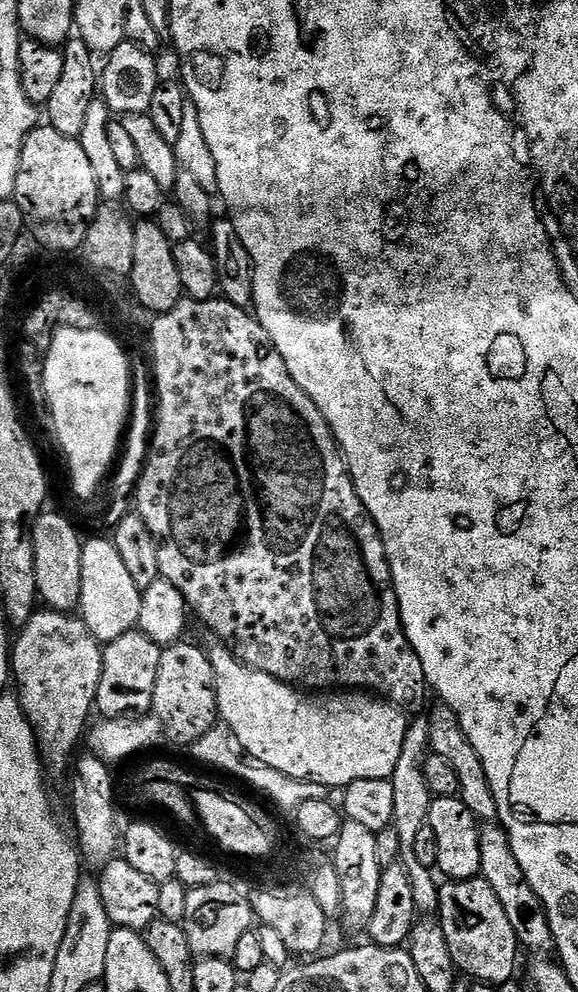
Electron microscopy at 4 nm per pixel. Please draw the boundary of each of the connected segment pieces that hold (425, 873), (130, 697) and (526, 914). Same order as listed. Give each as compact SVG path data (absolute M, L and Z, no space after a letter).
M413 719L406 730L406 742L402 742L402 758L398 758L398 766L394 766L394 774L390 779L394 786L394 818L392 819L392 827L398 830L398 838L402 838L400 860L410 874L410 882L414 886L416 910L420 914L435 913L440 906L440 884L437 877L434 875L433 869L422 866L421 862L418 862L412 849L417 835L421 833L422 827L428 826L428 815L434 799L424 773L424 759L429 755L427 719Z
M133 630L114 638L103 645L104 661L102 678L98 682L95 711L101 712L104 720L135 720L152 712L154 702L154 682L158 682L158 662L162 662L161 645L155 644L146 633Z
M488 822L480 829L480 849L482 850L482 866L480 875L494 889L494 894L498 894L498 902L502 902L502 910L506 910L506 918L510 918L510 926L514 926L516 939L520 941L525 949L528 948L532 954L544 954L547 948L551 949L554 944L554 937L550 928L550 918L548 917L548 906L542 902L538 894L534 894L532 882L526 878L524 865L518 862L516 848L510 846L507 827L496 822Z

